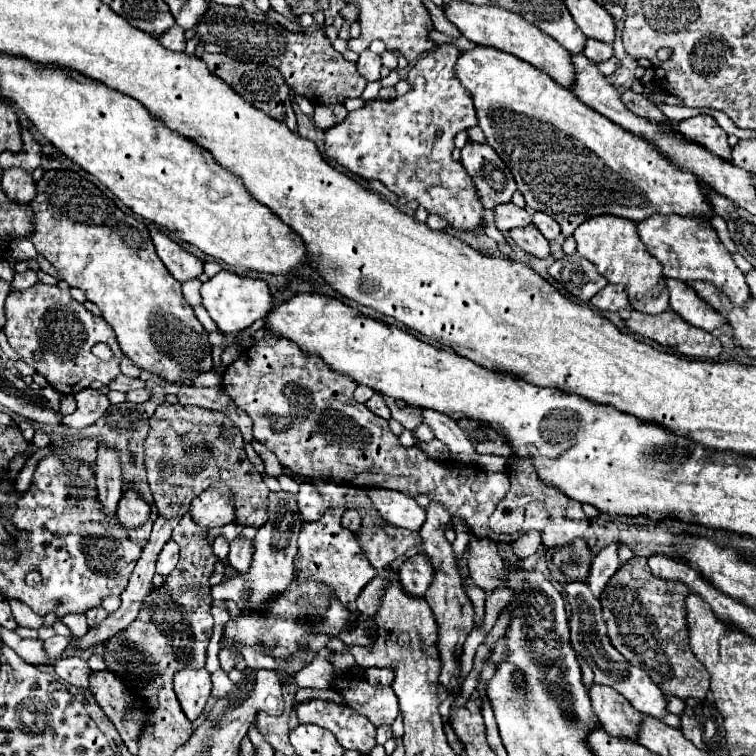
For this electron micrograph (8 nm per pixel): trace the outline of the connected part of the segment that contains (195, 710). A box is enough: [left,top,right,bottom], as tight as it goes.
[174,669,212,721]

